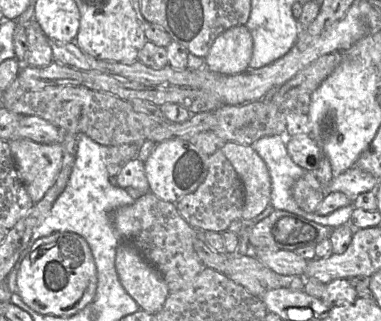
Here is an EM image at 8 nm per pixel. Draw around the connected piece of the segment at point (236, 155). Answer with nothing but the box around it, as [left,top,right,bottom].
[221,142,271,219]

